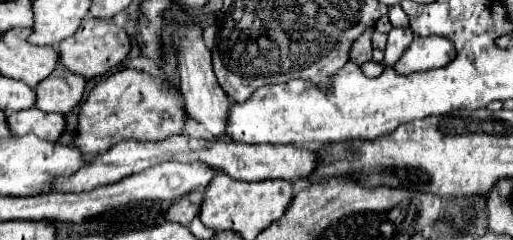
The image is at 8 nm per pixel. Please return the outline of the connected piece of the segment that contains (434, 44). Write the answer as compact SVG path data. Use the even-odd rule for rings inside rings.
M446 36L414 38L404 56L396 62L394 70L400 74L418 72L424 68L440 68L456 58L456 48Z

